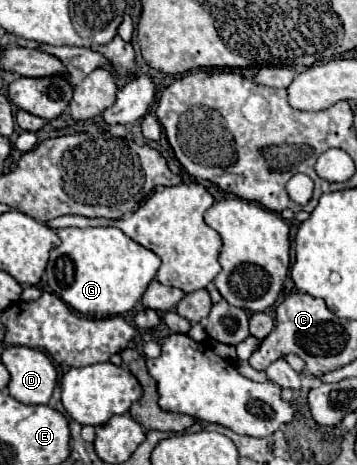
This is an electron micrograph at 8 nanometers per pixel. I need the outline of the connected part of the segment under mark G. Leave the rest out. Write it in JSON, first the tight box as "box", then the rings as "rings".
{"box":[47,227,161,319],"rings":[[[117,227],[57,229],[61,245],[51,251],[47,265],[47,285],[71,309],[85,317],[105,319],[131,311],[157,275],[161,259],[153,251],[129,239]]]}

